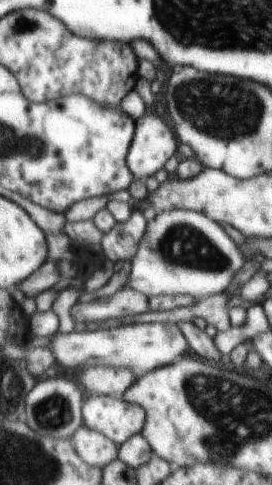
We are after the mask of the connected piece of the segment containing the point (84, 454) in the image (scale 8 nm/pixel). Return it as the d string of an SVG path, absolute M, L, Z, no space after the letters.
M85 424L77 430L73 440L77 453L88 465L104 468L119 458L119 445Z

